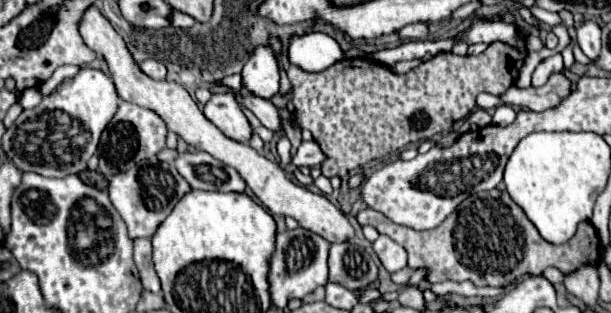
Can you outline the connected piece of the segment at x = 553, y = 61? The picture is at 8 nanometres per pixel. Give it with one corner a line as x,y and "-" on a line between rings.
554,54
554,56
542,60
542,62
536,66
534,74
532,74
532,86
534,86
534,88
544,86
552,74
562,72
562,70
564,70
564,62
562,62
562,56
560,56
560,54

